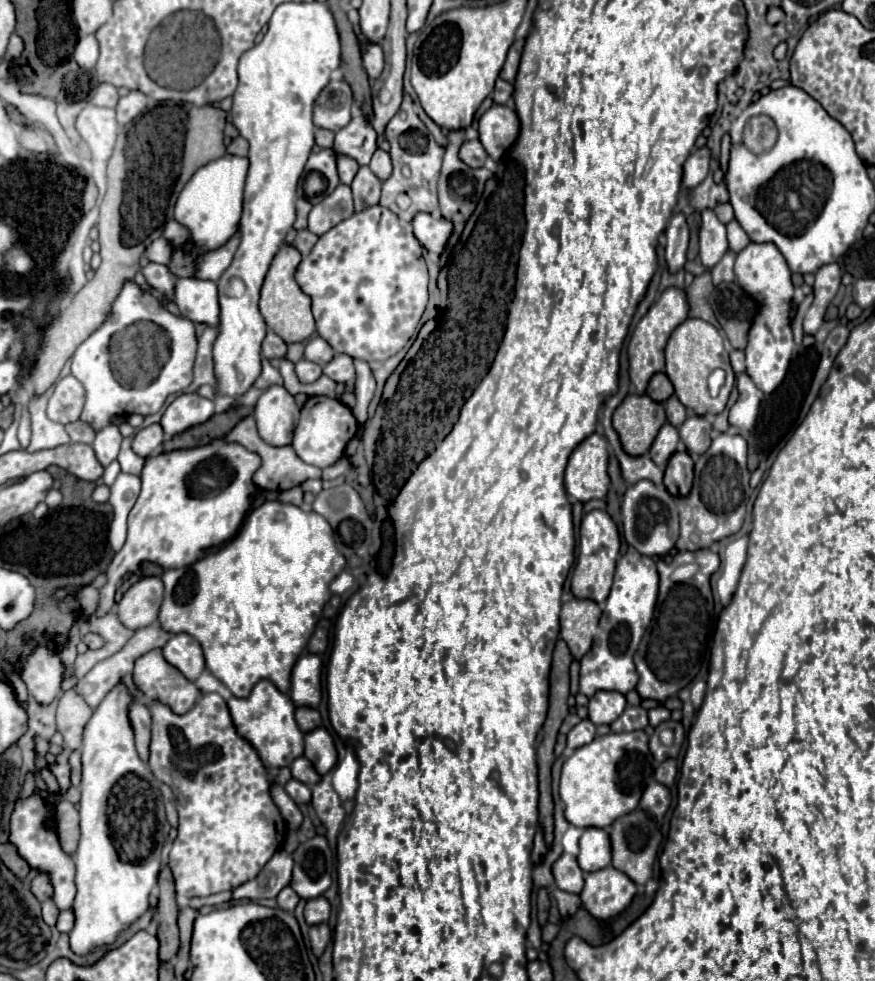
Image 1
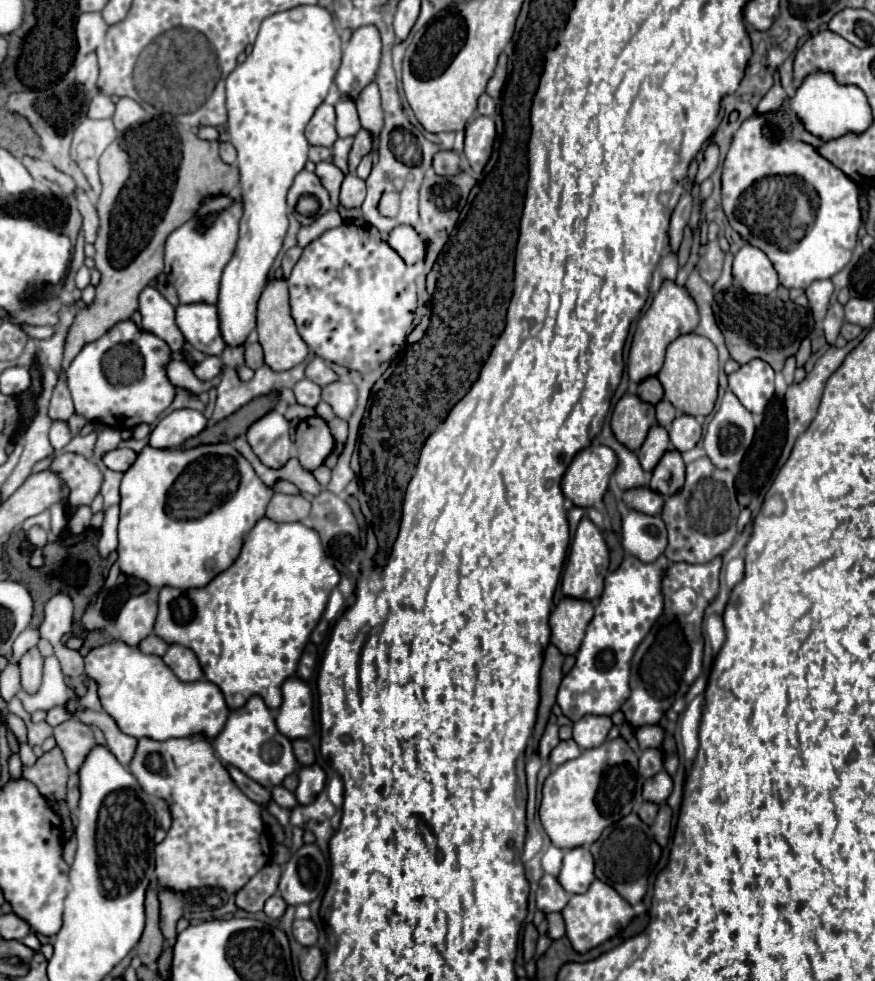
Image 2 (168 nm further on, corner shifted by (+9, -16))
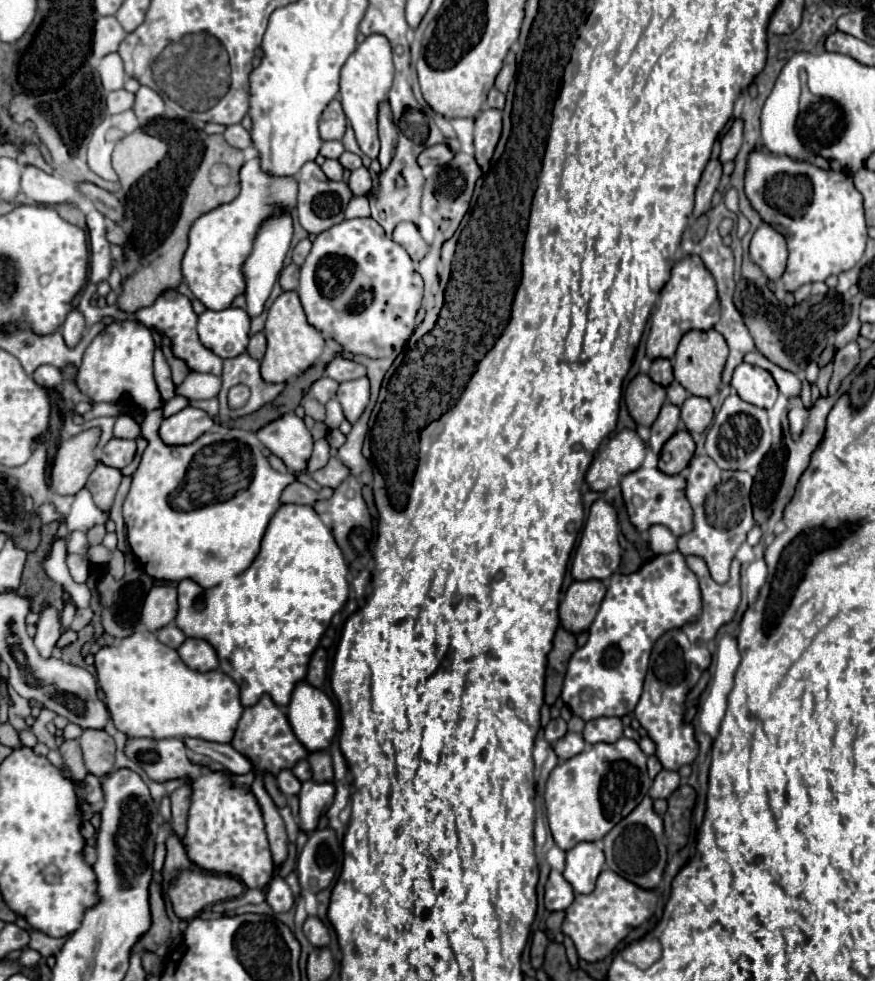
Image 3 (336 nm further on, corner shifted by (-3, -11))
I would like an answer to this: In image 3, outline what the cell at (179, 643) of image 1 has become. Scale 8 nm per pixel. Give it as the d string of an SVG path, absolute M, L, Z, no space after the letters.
M185 639L177 653L185 661L185 665L195 671L213 671L219 667L217 653L203 639Z

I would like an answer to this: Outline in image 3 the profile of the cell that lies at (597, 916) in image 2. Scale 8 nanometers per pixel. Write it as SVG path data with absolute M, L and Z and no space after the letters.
M605 869L597 879L595 891L589 895L577 895L571 907L567 909L563 933L573 939L581 959L599 961L607 957L621 939L627 937L631 929L629 923L643 923L653 915L655 903L657 903L655 891L645 891L629 883L627 879L621 879L621 875Z

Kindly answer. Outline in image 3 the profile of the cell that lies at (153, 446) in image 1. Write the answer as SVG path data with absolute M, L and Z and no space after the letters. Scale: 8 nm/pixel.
M111 439L99 453L99 459L109 465L109 467L117 467L117 469L123 469L127 467L133 457L135 457L135 451L137 451L137 445L135 441L127 441L127 439Z

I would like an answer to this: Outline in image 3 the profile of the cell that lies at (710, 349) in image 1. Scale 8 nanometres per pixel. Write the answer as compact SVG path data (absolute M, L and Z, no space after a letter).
M715 329L709 331L689 331L683 335L675 359L673 359L673 371L675 371L675 379L691 393L697 397L713 397L715 393L719 393L719 385L721 385L721 375L723 375L723 367L729 355L729 347L723 339L721 333L717 333Z

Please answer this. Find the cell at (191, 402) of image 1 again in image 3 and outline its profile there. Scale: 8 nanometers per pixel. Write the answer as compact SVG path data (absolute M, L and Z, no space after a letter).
M185 407L183 411L171 415L169 419L163 419L163 435L161 439L167 445L187 445L193 443L203 433L211 431L215 427L213 419L197 407Z

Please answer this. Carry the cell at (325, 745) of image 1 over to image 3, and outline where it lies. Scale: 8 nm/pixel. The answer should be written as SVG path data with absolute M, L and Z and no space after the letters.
M305 781L299 791L299 817L301 817L301 829L311 833L319 817L329 809L329 803L333 803L335 785L331 781L317 783L317 781Z

